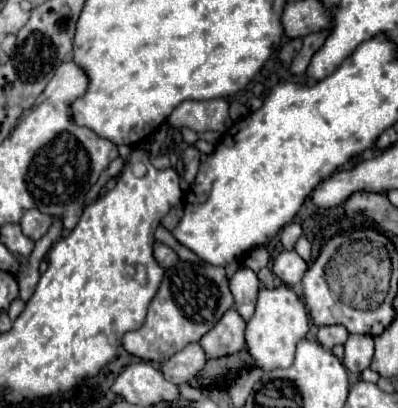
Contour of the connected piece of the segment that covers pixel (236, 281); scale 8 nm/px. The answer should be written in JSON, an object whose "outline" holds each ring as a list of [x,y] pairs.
{"outline":[[[240,268],[232,278],[230,278],[230,290],[234,294],[234,308],[244,316],[244,320],[250,320],[256,308],[258,300],[258,290],[260,290],[260,280],[254,270],[250,268]]]}

